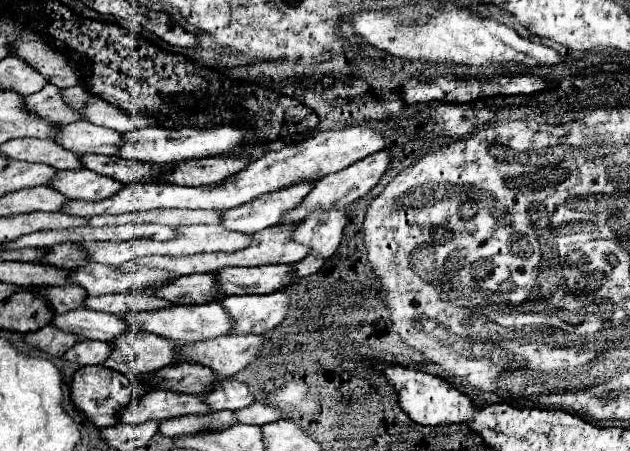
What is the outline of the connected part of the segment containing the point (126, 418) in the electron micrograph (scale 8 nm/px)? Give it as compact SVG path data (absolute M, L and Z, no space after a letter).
M147 390L143 398L135 398L121 414L119 422L141 424L147 420L167 420L185 414L207 414L211 408L201 400L201 396L175 394L169 390Z

